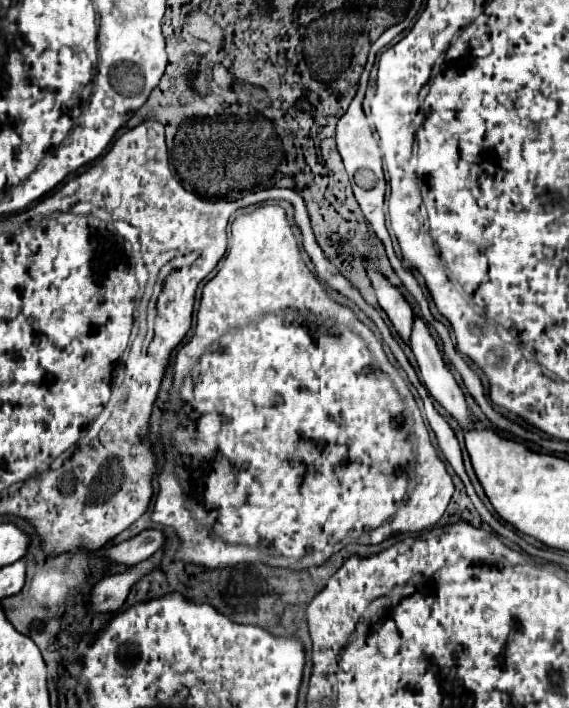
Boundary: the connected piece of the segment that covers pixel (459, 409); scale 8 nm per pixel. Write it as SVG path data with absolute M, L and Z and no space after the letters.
M413 315L413 331L411 331L411 343L409 343L409 345L411 345L411 349L413 349L415 357L417 357L417 363L419 363L419 369L421 369L421 381L425 383L427 391L431 393L431 397L433 397L435 401L439 401L439 403L445 407L445 411L451 413L451 415L461 423L461 427L463 427L465 431L469 431L471 427L475 427L475 423L471 423L471 419L469 419L465 395L463 395L461 387L457 385L453 373L449 371L449 367L447 367L447 363L445 363L445 357L443 357L443 351L439 349L435 337L433 337L431 331L429 331L427 321L425 321L421 315Z

